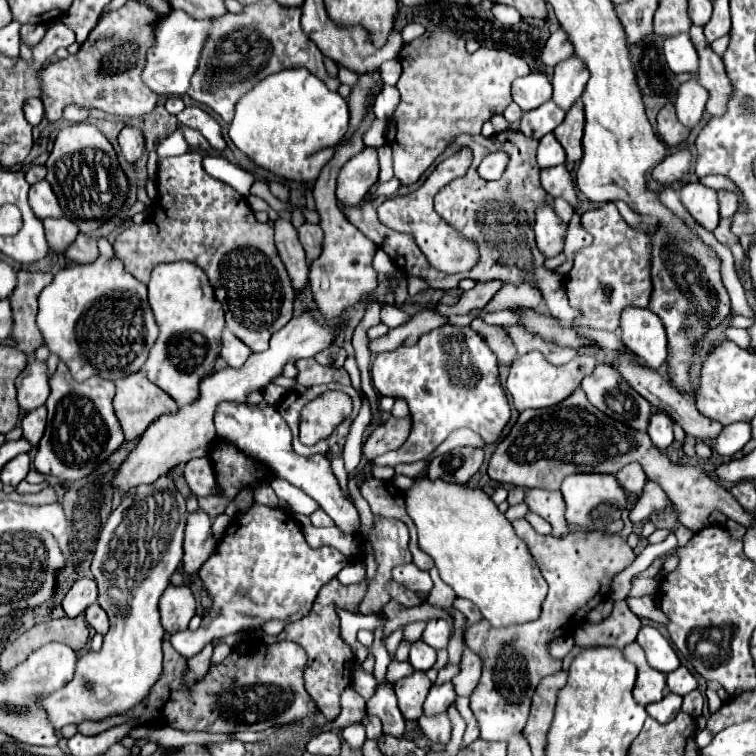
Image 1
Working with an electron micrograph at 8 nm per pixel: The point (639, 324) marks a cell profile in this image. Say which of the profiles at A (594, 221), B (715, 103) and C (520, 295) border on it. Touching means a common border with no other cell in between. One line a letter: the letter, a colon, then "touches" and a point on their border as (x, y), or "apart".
A: touches (623, 311)
B: apart
C: apart

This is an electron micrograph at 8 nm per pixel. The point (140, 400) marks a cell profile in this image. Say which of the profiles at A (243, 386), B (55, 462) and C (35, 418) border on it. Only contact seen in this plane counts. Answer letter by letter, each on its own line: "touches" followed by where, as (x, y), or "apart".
A: touches (157, 418)
B: touches (115, 413)
C: apart

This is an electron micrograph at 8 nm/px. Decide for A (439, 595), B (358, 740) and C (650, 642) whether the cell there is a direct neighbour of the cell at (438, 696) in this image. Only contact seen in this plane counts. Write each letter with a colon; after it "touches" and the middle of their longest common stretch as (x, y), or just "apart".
A: apart
B: apart
C: apart

